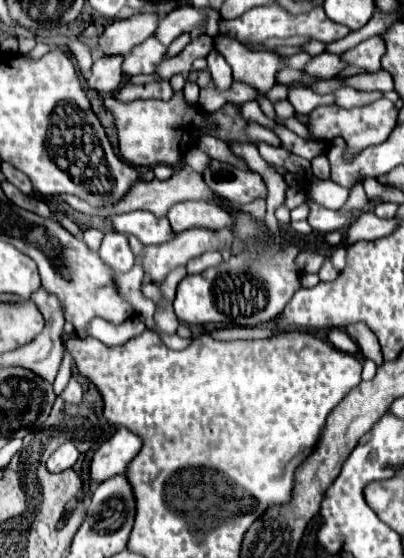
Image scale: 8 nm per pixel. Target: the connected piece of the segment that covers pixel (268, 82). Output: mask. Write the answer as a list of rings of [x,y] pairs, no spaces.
[[[221,36],[215,46],[231,66],[233,79],[255,86],[259,92],[269,92],[275,84],[275,72],[285,68],[281,56],[273,52],[251,52],[245,44]]]

